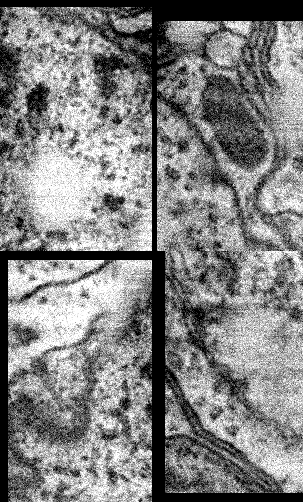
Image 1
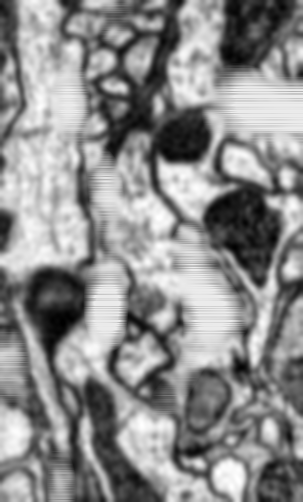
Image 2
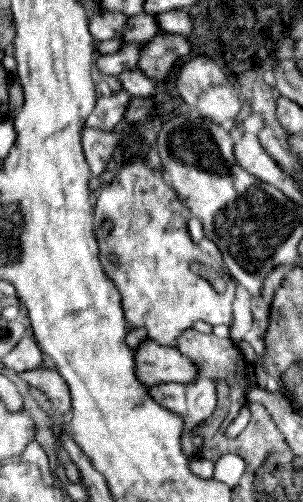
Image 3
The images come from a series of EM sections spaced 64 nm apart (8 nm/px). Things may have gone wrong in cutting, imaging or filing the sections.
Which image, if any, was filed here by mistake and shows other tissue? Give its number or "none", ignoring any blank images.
1

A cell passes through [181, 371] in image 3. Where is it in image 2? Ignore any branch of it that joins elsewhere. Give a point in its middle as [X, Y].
[134, 361]

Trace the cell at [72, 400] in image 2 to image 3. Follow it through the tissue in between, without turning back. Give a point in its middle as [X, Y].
[54, 387]

